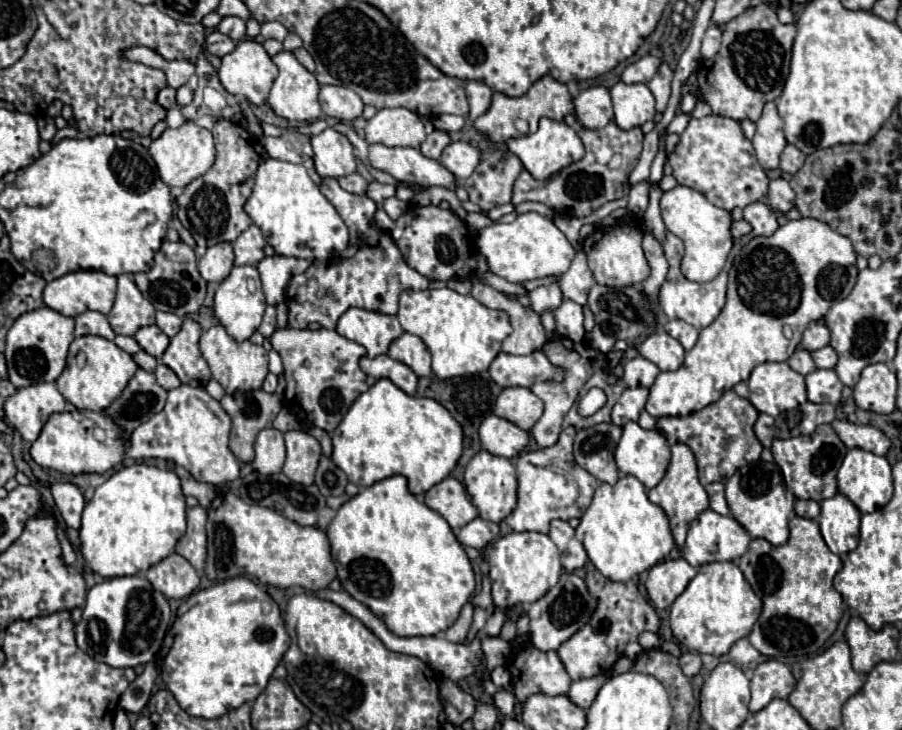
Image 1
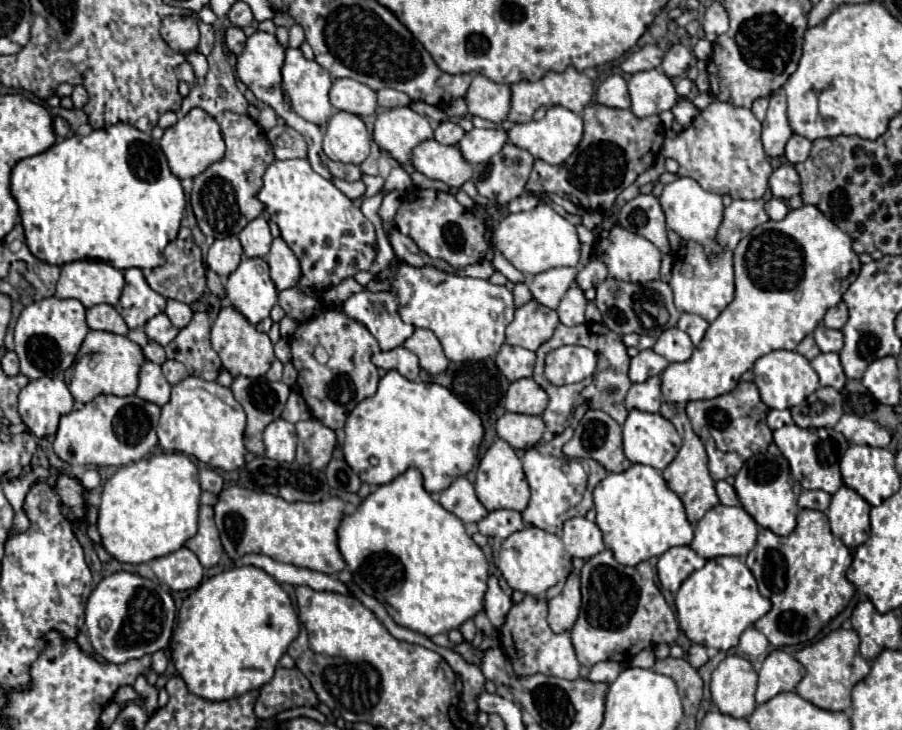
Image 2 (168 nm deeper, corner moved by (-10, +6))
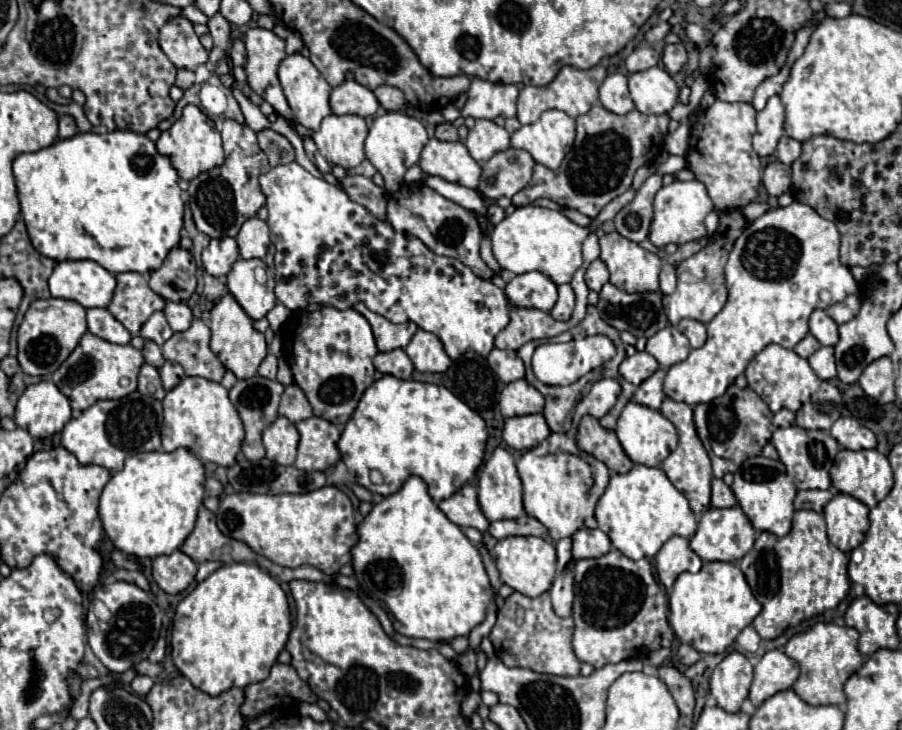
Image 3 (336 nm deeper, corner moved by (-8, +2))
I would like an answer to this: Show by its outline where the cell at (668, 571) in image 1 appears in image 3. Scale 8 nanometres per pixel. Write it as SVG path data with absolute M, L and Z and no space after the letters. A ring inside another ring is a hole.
M671 537L661 551L655 555L655 569L657 569L657 577L659 581L665 585L667 593L671 591L675 579L689 571L689 573L697 573L701 569L701 559L695 551L691 551L689 541L685 537Z

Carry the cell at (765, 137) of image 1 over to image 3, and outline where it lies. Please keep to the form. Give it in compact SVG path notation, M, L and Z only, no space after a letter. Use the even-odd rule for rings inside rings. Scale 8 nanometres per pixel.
M773 95L765 109L757 113L757 133L753 137L753 149L759 157L769 157L775 153L779 137L783 137L785 107L777 95Z

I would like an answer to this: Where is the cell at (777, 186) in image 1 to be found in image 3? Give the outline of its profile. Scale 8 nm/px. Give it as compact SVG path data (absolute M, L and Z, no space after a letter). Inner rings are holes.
M779 161L771 163L763 171L763 185L769 195L779 197L791 189L791 167Z

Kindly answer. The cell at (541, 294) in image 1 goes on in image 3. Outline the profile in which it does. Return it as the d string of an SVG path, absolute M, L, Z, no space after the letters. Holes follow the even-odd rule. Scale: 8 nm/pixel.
M539 271L523 273L511 279L505 287L505 293L511 307L533 307L541 311L551 311L559 297L557 285L545 273Z

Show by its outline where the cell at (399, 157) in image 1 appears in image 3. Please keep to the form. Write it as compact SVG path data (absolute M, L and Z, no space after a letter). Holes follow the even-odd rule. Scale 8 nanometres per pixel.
M429 139L429 143L421 151L419 167L425 175L435 175L451 183L459 183L463 187L477 189L481 167L479 163L469 155L467 147L457 141L439 141L439 139Z

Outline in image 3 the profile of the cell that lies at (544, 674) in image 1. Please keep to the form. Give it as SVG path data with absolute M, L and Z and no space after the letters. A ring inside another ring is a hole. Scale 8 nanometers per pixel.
M513 593L511 597L507 597L505 605L497 613L497 623L489 637L495 653L507 667L527 667L537 673L565 677L579 675L581 663L571 647L573 619L561 619L553 613L549 593L543 593L539 597L525 597L521 593Z

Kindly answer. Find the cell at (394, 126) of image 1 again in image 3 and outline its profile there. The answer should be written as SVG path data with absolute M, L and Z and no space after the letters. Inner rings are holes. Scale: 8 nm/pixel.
M385 113L375 117L369 135L365 139L365 155L375 165L375 169L385 179L385 191L395 193L399 185L403 185L405 171L419 161L419 155L427 143L427 131L423 123L415 117L409 117L407 113Z

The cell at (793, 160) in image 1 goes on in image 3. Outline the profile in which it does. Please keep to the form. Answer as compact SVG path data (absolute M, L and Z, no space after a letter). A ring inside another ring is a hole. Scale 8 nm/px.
M781 137L779 139L779 145L777 145L777 151L775 151L777 159L785 165L791 165L793 161L797 161L801 157L801 143L791 139L791 137Z

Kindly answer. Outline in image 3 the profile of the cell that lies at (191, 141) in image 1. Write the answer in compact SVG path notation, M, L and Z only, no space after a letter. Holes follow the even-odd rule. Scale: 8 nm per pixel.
M187 105L183 109L183 115L179 121L171 125L171 129L163 131L159 141L155 143L157 151L165 157L169 157L171 165L179 173L181 179L195 179L199 173L223 165L223 147L221 147L221 135L215 129L215 123L195 105Z

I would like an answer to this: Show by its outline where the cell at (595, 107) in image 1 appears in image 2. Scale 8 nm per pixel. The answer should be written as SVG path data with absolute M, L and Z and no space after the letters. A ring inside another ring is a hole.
M609 75L597 89L595 95L597 103L607 105L607 107L617 107L617 109L629 109L631 99L627 93L627 83L621 75Z

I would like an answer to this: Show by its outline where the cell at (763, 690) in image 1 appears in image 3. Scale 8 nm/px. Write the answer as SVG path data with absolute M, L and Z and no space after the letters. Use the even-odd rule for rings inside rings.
M777 649L769 651L761 657L759 665L755 667L749 699L755 707L759 707L765 699L773 697L775 693L791 689L797 679L799 679L799 665Z

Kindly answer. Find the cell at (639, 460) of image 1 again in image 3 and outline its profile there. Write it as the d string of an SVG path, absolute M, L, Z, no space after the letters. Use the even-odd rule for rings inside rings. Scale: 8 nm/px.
M629 401L617 419L617 429L615 429L623 451L633 463L647 465L647 467L661 467L661 463L669 457L671 451L677 447L677 429L669 419L665 419L659 411L647 409L645 405Z

